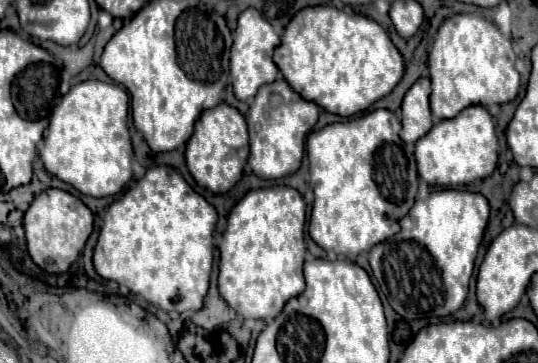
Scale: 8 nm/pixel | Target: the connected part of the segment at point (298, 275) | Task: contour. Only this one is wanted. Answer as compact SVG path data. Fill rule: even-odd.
M277 185L267 189L249 191L229 213L227 229L219 245L219 293L231 309L245 319L275 319L291 297L297 297L305 289L303 279L303 257L305 257L305 201L299 191Z

